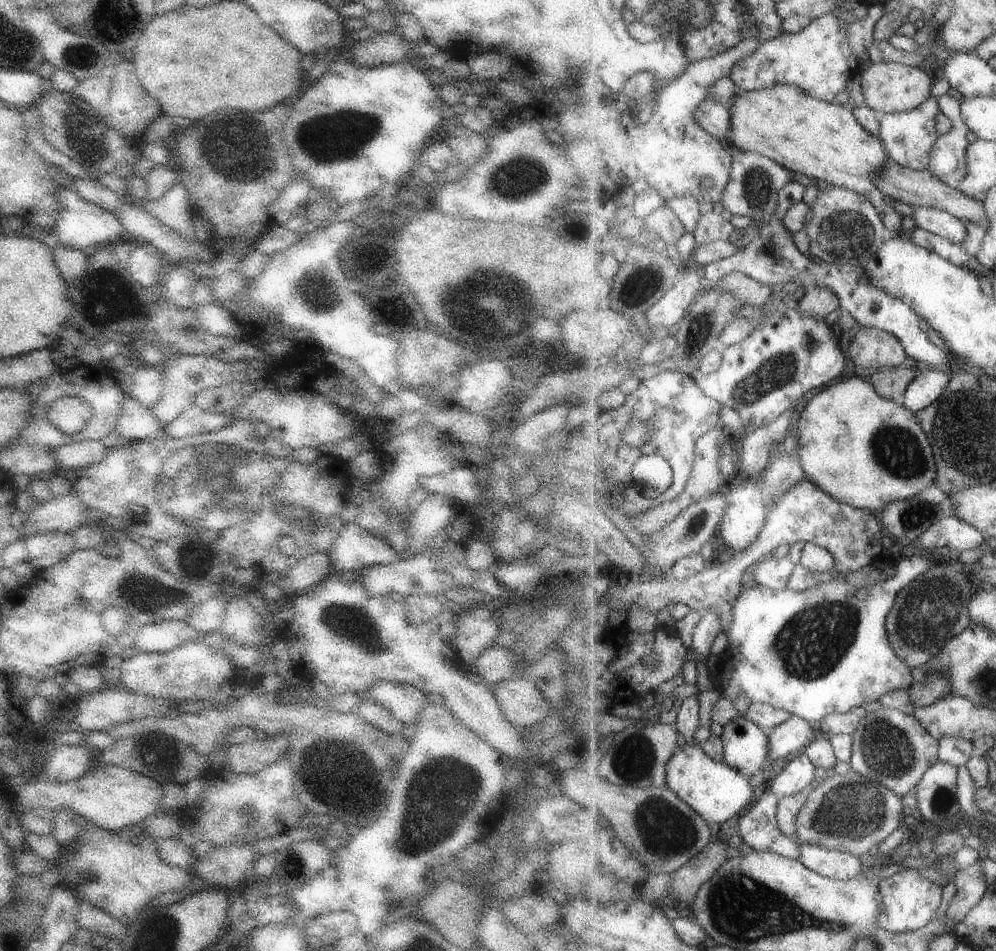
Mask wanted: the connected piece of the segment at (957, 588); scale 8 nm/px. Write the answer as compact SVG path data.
M957 561L937 563L930 572L920 576L898 597L894 610L886 618L886 630L890 646L910 668L924 667L934 656L948 646L950 640L962 634L972 624L970 600L976 589L970 579L971 573Z

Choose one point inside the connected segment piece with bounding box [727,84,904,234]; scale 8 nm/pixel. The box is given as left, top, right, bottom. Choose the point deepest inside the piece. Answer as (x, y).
(826, 141)

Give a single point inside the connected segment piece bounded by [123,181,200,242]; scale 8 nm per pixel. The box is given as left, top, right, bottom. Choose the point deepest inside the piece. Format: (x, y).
(172, 209)

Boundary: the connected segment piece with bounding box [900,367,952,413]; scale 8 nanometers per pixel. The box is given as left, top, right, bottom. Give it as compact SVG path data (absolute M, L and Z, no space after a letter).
M923 367L914 384L908 388L900 399L901 403L915 413L925 410L945 395L951 383L950 375L942 370Z

